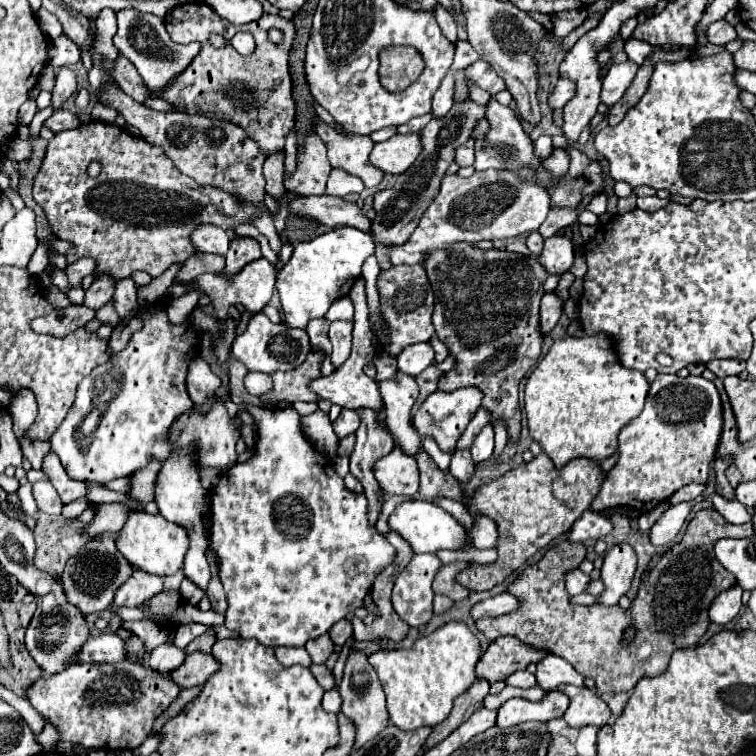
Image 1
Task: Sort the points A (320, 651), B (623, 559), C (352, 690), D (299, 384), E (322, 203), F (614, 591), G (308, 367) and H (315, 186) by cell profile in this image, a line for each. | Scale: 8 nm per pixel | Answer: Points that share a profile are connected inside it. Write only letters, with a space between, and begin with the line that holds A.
A
B F
C
D G
E
H

